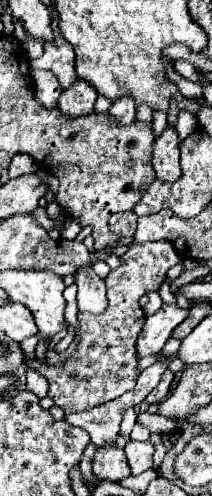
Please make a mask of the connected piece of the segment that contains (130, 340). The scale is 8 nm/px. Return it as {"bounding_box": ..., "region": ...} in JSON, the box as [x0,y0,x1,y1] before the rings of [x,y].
{"bounding_box":[24,240,182,414],"region":[[[158,240],[158,242],[128,246],[126,254],[120,256],[120,262],[122,264],[110,270],[110,274],[106,276],[108,308],[104,310],[104,314],[78,312],[78,328],[76,328],[78,346],[76,346],[76,352],[68,358],[68,362],[64,362],[62,366],[52,366],[38,358],[28,358],[24,354],[26,368],[38,370],[48,380],[48,386],[50,386],[48,396],[66,414],[90,410],[134,388],[136,378],[140,376],[136,338],[146,318],[138,300],[144,294],[158,290],[162,282],[166,280],[168,268],[180,264],[182,258],[170,242]]]}

